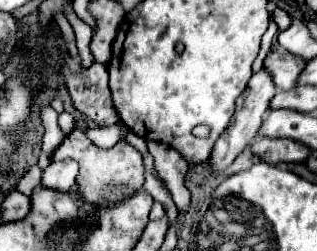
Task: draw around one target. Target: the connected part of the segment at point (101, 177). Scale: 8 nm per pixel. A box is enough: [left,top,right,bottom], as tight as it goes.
[53,120,145,204]

